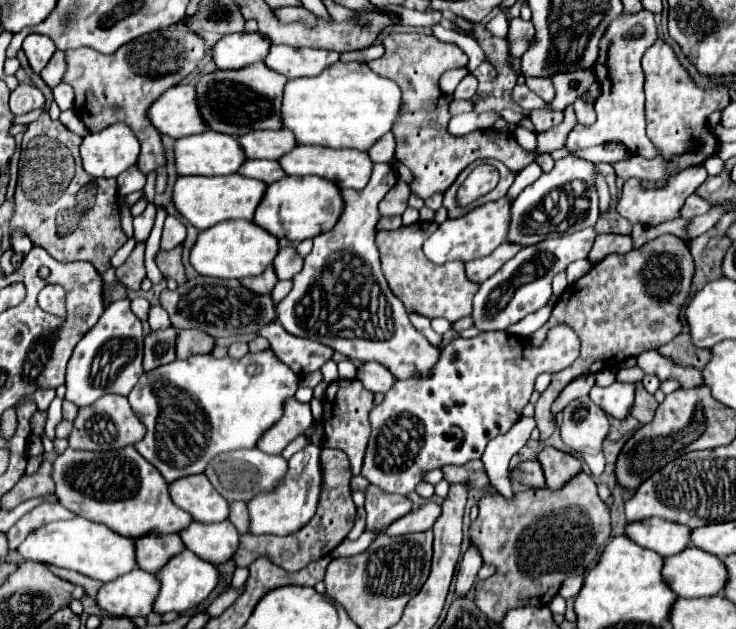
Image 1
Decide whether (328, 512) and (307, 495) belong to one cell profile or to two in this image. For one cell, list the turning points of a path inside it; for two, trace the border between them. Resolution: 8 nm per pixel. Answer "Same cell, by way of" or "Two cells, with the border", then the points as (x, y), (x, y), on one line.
Two cells, with the border (270, 535), (286, 537), (287, 535), (295, 534), (314, 518), (316, 510), (318, 510), (319, 495), (322, 491), (322, 463), (320, 462), (322, 448)

